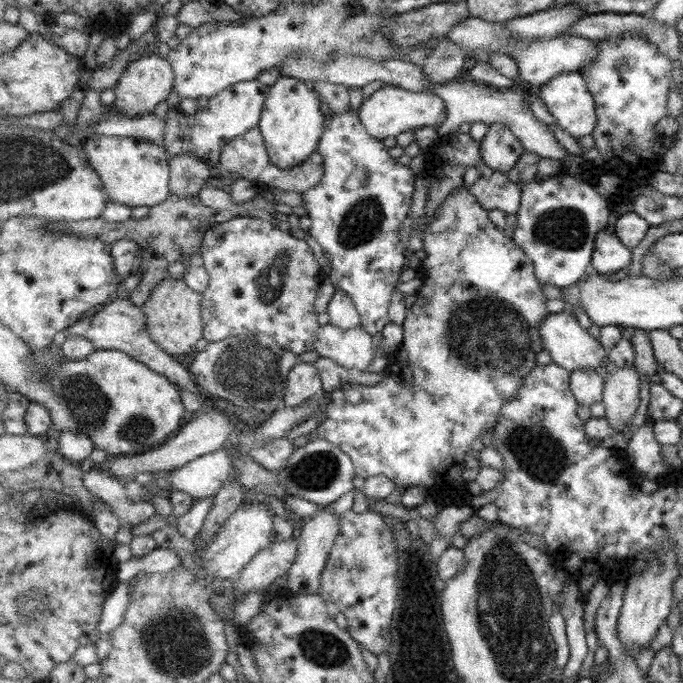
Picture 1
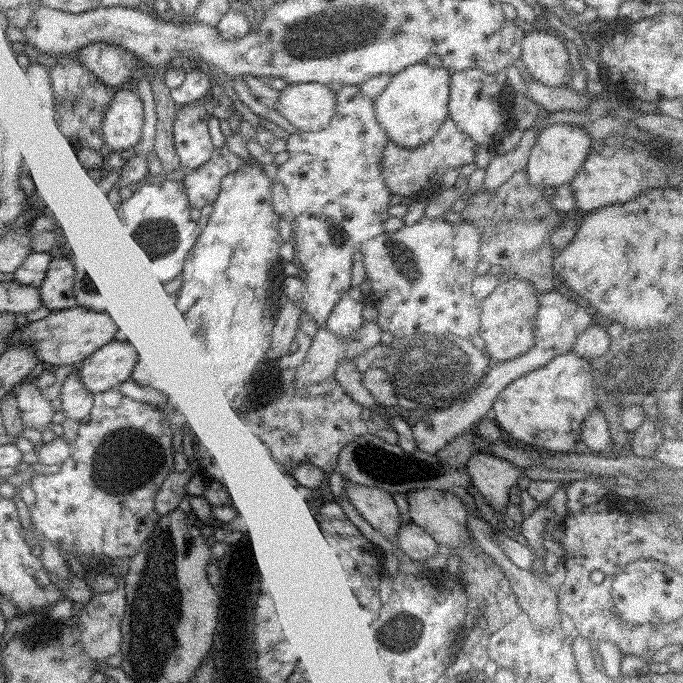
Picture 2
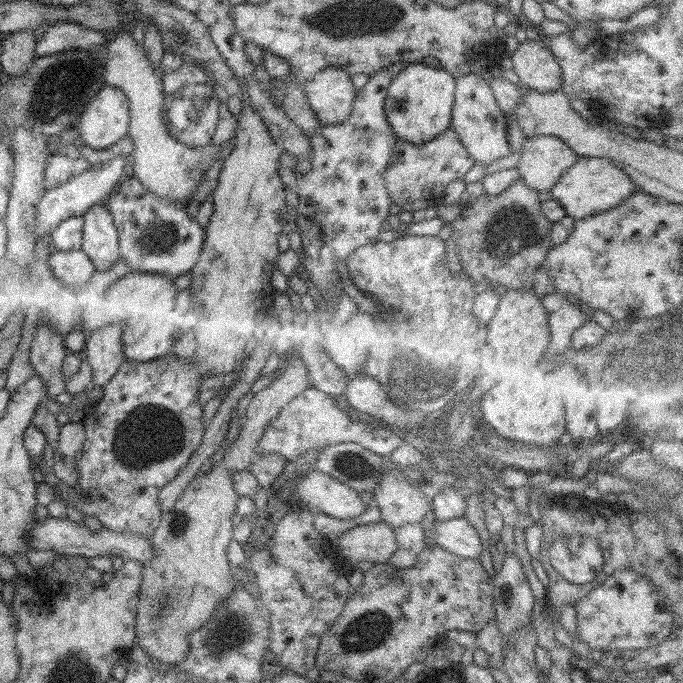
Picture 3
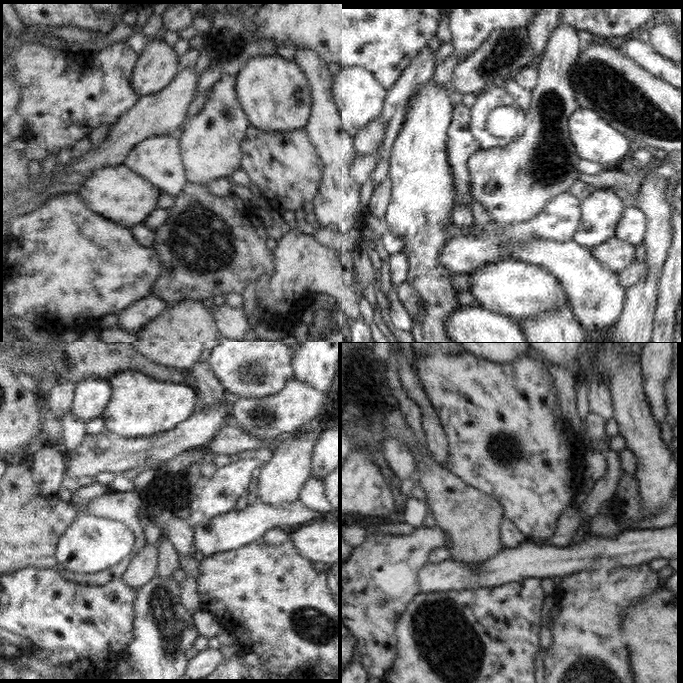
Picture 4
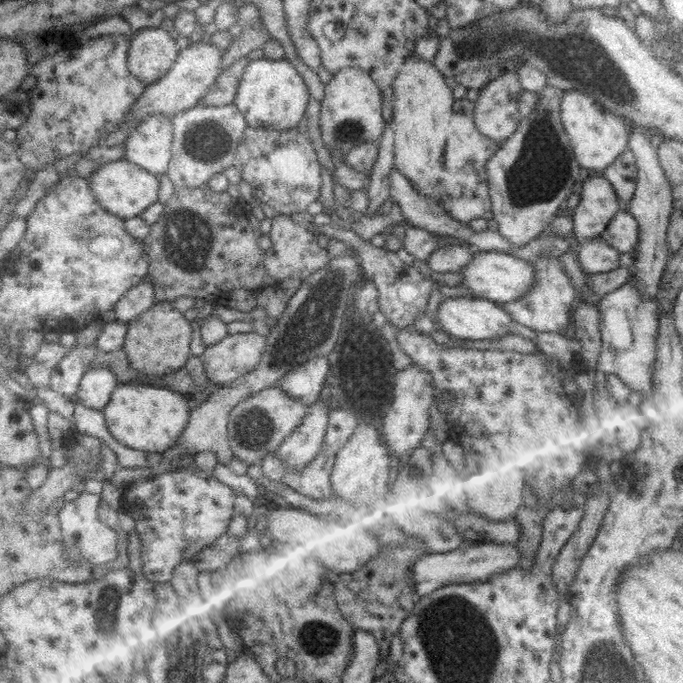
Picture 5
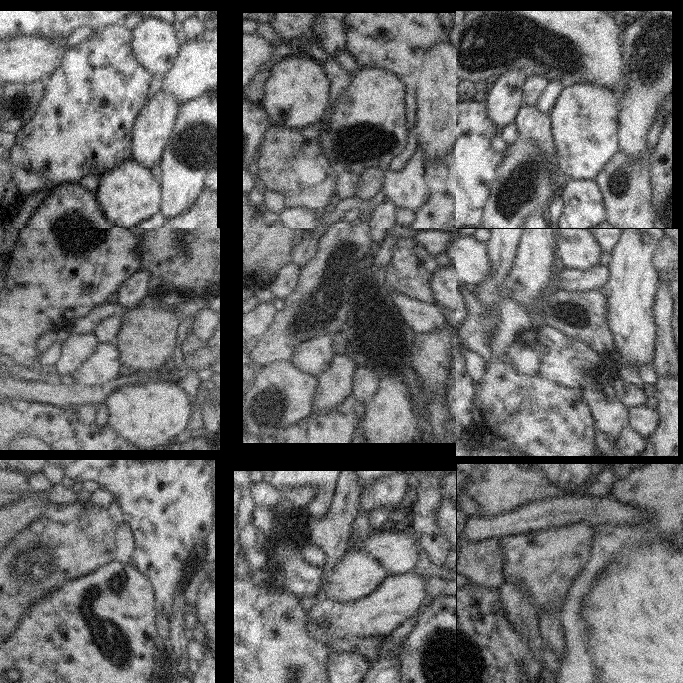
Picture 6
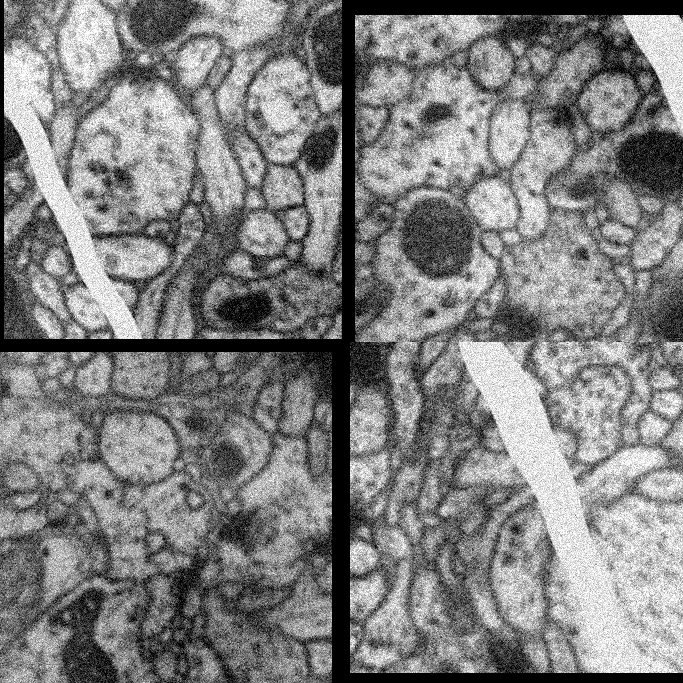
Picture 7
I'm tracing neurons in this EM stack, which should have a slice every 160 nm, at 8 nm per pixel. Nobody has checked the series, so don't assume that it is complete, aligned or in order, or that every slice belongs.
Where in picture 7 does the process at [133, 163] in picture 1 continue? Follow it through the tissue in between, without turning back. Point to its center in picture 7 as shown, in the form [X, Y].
[511, 130]

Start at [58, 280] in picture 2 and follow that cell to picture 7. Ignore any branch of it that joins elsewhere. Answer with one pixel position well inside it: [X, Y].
[284, 187]

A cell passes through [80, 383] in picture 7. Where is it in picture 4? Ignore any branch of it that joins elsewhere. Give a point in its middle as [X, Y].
[91, 399]

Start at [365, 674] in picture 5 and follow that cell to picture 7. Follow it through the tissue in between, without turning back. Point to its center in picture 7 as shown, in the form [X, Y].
[326, 657]

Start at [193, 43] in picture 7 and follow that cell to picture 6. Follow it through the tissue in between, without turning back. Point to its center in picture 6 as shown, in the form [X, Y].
[505, 98]

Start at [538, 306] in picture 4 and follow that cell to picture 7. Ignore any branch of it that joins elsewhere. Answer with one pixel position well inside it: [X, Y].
[134, 257]

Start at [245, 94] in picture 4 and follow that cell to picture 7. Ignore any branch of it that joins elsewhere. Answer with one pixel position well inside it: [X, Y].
[609, 102]

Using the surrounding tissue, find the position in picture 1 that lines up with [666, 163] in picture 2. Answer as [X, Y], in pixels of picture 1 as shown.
[26, 178]

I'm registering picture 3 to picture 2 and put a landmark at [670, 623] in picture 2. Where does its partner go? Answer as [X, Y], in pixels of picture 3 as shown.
[646, 647]

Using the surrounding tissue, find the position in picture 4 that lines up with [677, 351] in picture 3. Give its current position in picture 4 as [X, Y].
[5, 350]

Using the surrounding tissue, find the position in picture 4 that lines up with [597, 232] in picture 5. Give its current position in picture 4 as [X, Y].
[603, 227]

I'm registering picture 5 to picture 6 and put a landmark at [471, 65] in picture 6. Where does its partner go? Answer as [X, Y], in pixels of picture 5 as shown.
[466, 56]

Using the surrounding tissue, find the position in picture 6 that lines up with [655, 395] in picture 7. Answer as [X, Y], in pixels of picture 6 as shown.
[633, 413]

